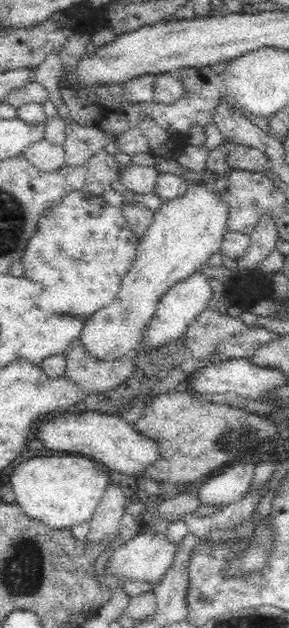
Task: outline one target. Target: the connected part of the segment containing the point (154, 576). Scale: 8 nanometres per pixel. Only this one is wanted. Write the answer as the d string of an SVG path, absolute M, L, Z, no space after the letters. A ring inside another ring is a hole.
M150 526L145 527L136 536L112 552L105 573L115 576L120 580L120 584L130 580L156 584L173 564L177 546L179 546L179 543L174 544L171 540L169 541L165 532L157 534L150 530Z

